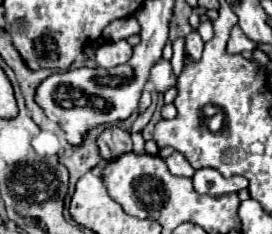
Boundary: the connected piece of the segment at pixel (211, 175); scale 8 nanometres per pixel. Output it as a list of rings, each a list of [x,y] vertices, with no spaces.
[[[201,168],[193,174],[193,188],[199,194],[209,194],[209,196],[223,196],[229,192],[239,192],[247,188],[247,180],[243,176],[231,176],[223,178],[215,168]]]

